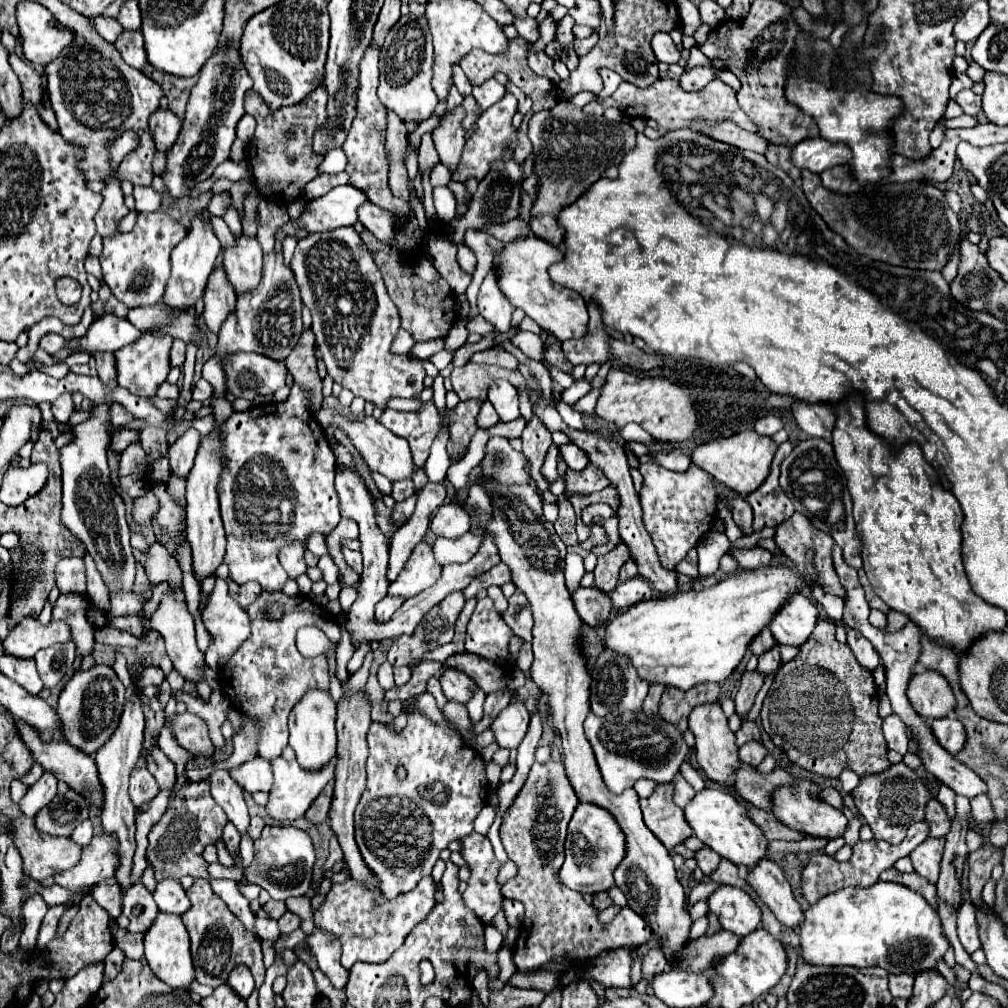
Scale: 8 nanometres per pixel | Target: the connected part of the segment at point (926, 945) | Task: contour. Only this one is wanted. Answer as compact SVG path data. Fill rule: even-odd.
M877 882L869 888L845 888L823 896L805 912L799 936L801 954L807 964L881 966L891 974L905 972L913 976L935 970L949 948L935 908L915 890L895 882Z

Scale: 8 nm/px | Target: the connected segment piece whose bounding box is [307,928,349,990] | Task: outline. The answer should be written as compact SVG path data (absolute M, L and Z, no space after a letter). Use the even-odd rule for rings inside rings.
M315 928L313 936L309 936L307 942L309 942L311 952L317 958L319 970L331 980L333 988L343 990L347 984L349 972L339 962L339 952L341 952L339 940L335 936L331 936L329 932L321 932L319 928Z

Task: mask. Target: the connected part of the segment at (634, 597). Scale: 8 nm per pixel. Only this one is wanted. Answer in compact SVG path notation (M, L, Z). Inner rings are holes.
M637 576L633 580L617 584L617 588L611 592L611 604L619 612L619 610L629 608L631 604L637 604L641 600L649 600L651 596L653 596L653 590L651 590L649 582L643 580L641 576Z

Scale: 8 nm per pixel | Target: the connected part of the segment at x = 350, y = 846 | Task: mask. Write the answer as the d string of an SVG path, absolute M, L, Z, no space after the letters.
M365 692L341 698L341 702L337 706L337 738L339 738L337 756L339 756L339 764L335 766L335 792L333 792L333 802L331 802L331 812L329 812L331 818L329 820L331 820L331 830L339 838L339 844L343 848L343 854L345 854L345 860L347 860L347 866L349 866L353 878L363 880L371 888L377 888L375 876L371 874L371 870L363 862L361 852L359 852L355 838L353 838L353 812L355 812L355 806L359 804L361 794L365 790L365 760L369 756L369 750L367 750L369 724L371 724L369 696Z

